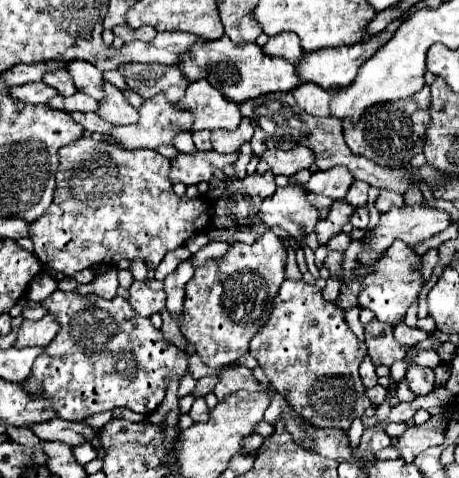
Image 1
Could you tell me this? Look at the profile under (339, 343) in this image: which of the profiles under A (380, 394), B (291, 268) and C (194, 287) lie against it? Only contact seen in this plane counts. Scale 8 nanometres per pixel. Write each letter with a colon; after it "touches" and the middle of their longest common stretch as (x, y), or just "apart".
A: touches (367, 396)
B: touches (293, 280)
C: touches (268, 316)

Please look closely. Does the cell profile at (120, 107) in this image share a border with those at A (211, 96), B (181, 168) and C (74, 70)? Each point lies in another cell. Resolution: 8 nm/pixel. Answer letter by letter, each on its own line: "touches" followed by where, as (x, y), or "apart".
A: apart
B: apart
C: touches (103, 92)

